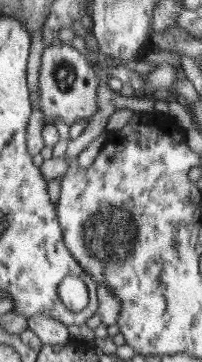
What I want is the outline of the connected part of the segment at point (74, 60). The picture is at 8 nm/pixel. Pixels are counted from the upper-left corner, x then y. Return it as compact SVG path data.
M54 43L47 46L41 56L38 77L38 106L40 112L44 114L42 124L54 124L55 120L62 120L69 127L82 118L91 118L98 112L98 86L100 85L100 77L94 72L94 68L88 64L88 60L84 58L84 54L80 54L78 50L74 50L71 44Z

